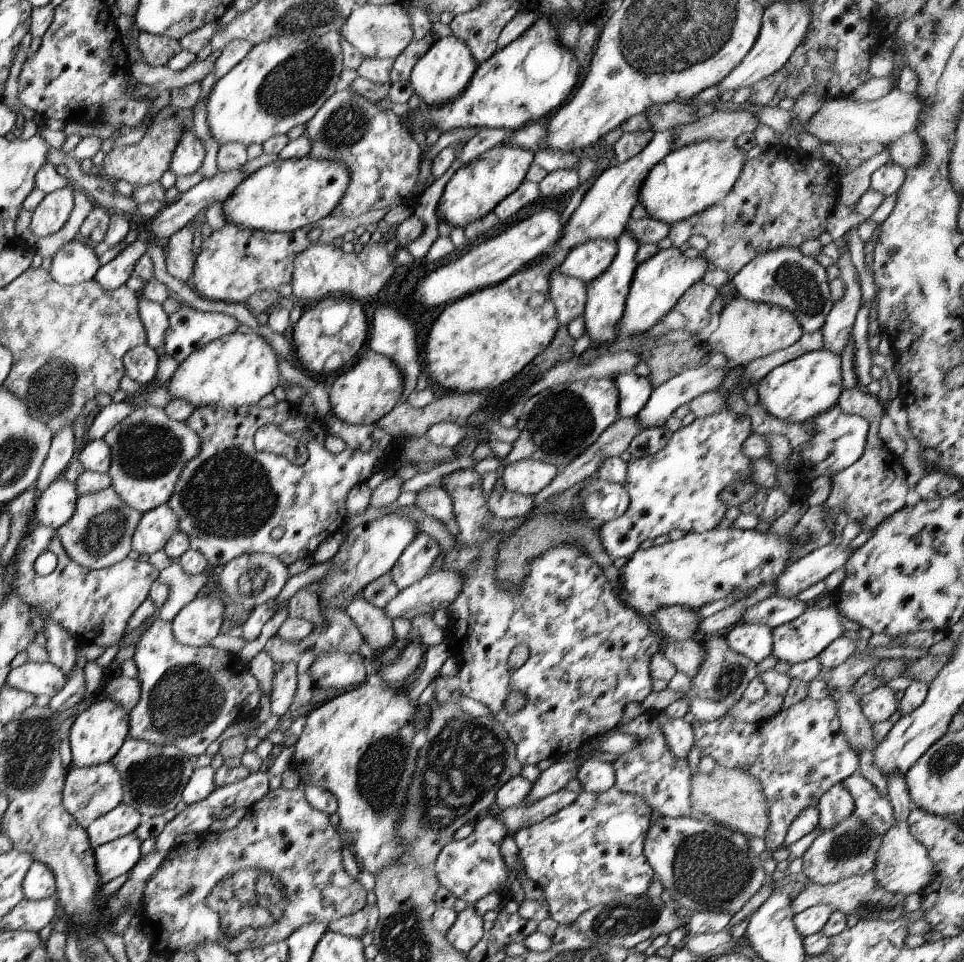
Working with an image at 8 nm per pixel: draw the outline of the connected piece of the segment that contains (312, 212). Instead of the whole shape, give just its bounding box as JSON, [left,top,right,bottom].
[222,156,350,232]

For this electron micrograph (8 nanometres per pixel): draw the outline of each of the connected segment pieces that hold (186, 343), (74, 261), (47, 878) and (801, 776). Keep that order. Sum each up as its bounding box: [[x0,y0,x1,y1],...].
[[163,303,239,364],[48,241,100,286],[22,862,55,901],[692,697,858,854]]

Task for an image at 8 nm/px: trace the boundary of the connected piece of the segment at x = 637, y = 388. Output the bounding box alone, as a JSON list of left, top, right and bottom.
[613,373,653,418]

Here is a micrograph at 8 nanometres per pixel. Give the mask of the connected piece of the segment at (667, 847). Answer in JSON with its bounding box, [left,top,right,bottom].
[643,817,765,915]

